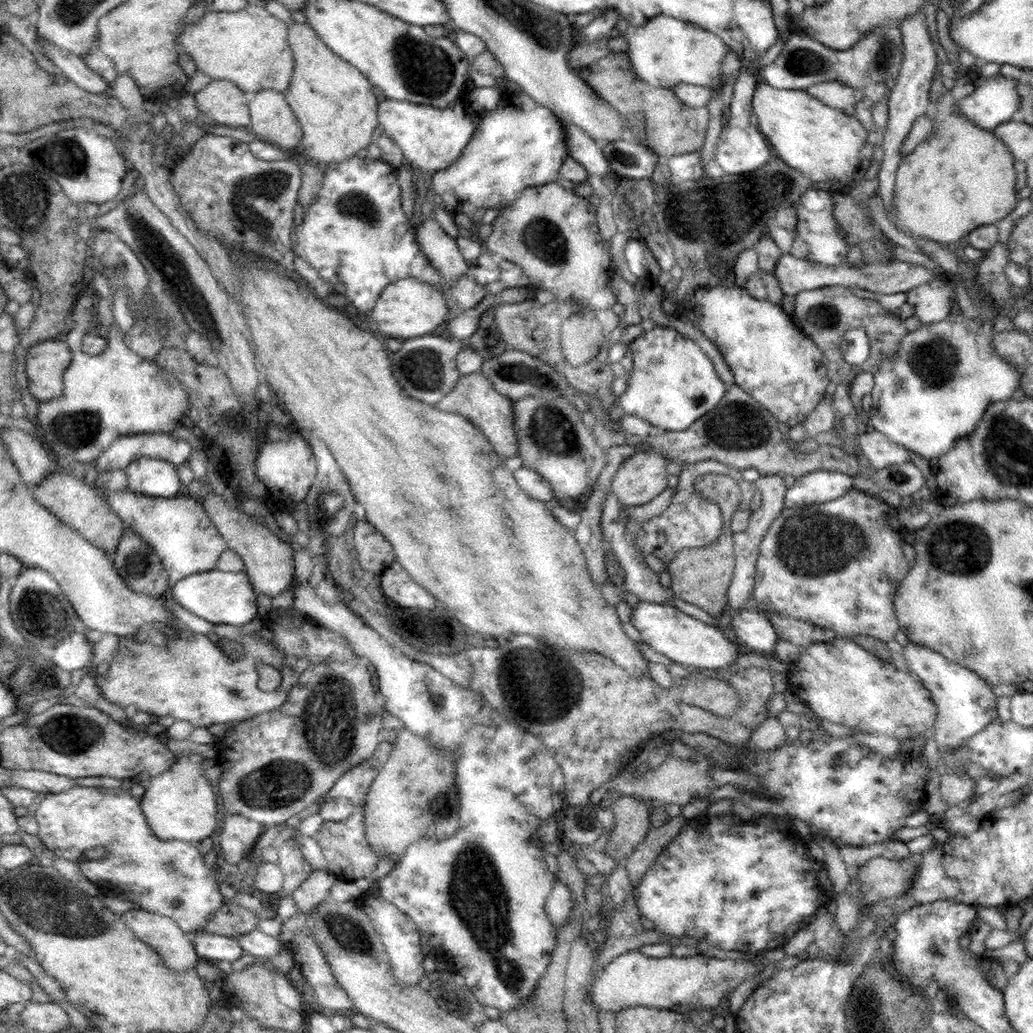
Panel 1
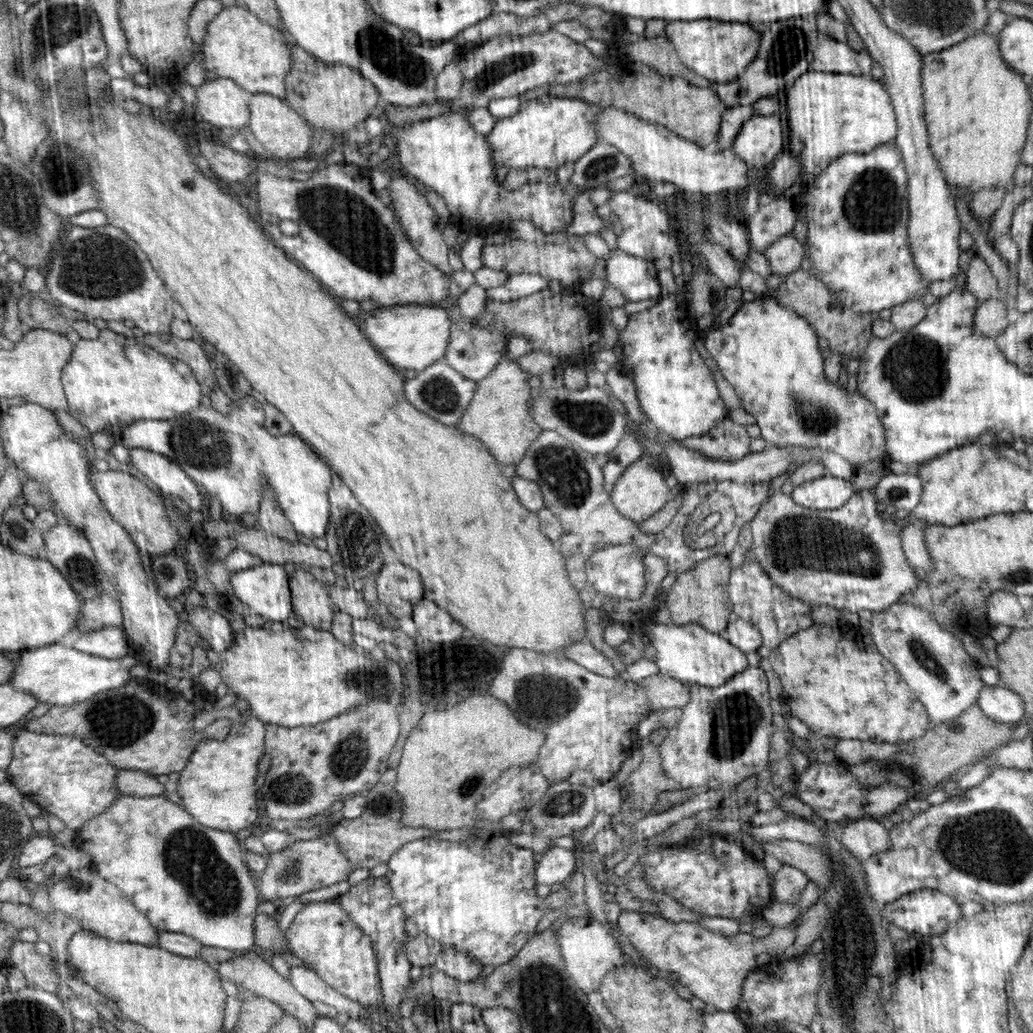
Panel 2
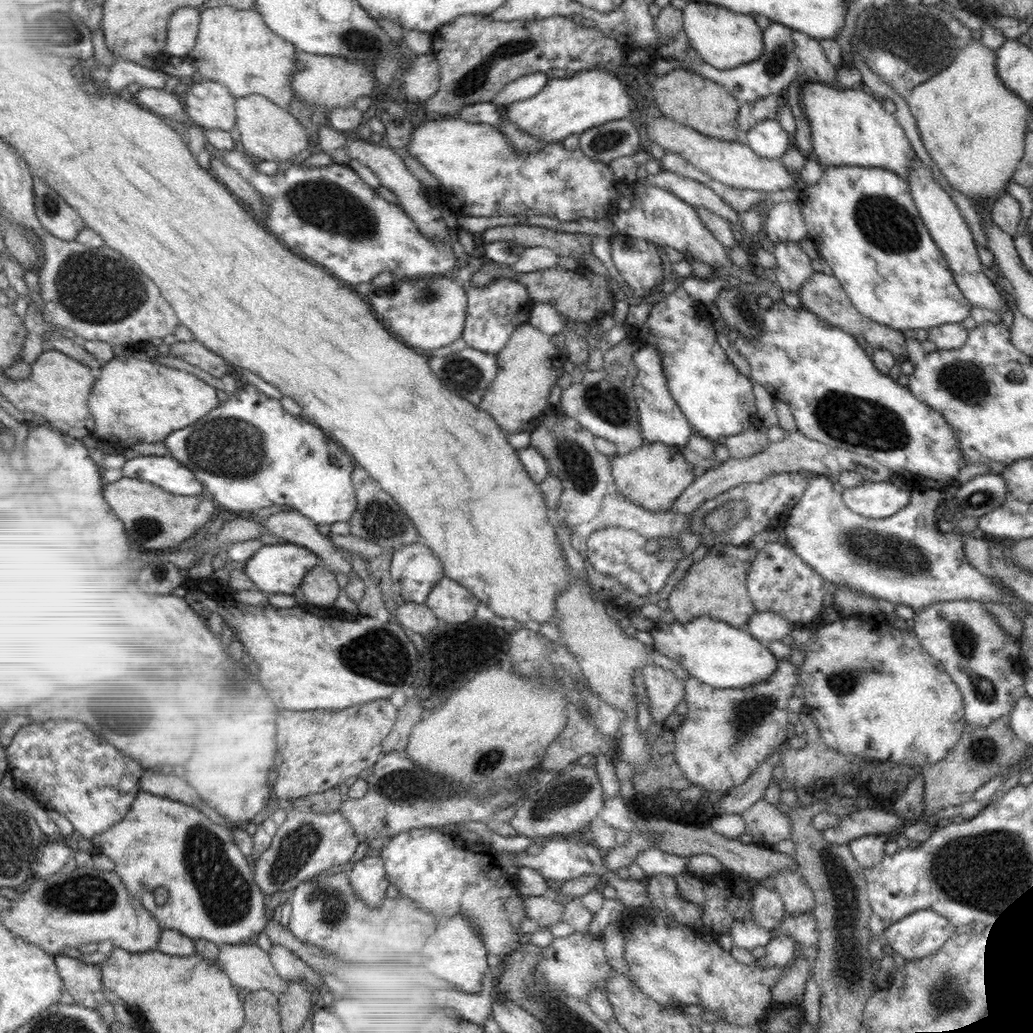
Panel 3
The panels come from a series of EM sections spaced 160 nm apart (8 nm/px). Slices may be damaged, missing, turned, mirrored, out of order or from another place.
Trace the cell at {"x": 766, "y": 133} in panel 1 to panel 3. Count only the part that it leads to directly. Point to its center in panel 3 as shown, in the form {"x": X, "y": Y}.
{"x": 846, "y": 127}

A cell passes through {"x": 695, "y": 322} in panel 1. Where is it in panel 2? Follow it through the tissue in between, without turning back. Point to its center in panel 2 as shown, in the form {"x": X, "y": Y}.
{"x": 775, "y": 366}

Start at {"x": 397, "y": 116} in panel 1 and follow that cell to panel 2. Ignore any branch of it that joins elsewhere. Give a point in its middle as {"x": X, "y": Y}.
{"x": 444, "y": 153}

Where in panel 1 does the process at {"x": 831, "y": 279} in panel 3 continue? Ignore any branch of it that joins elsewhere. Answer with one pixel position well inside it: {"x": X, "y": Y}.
{"x": 824, "y": 315}

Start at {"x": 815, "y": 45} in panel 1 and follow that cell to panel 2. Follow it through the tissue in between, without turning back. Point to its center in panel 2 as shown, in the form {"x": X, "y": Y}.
{"x": 787, "y": 48}

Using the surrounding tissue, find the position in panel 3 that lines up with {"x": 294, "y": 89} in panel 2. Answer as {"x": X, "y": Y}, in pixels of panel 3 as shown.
{"x": 278, "y": 90}

